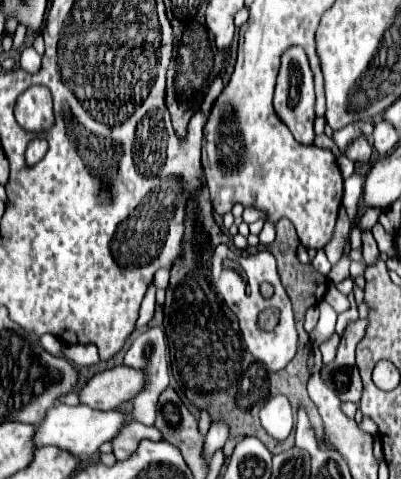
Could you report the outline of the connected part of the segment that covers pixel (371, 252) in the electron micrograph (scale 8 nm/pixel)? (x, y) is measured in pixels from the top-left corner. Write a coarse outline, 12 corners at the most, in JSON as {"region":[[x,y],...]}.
{"region":[[369,229],[363,237],[363,259],[373,263],[379,257],[377,243]]}

